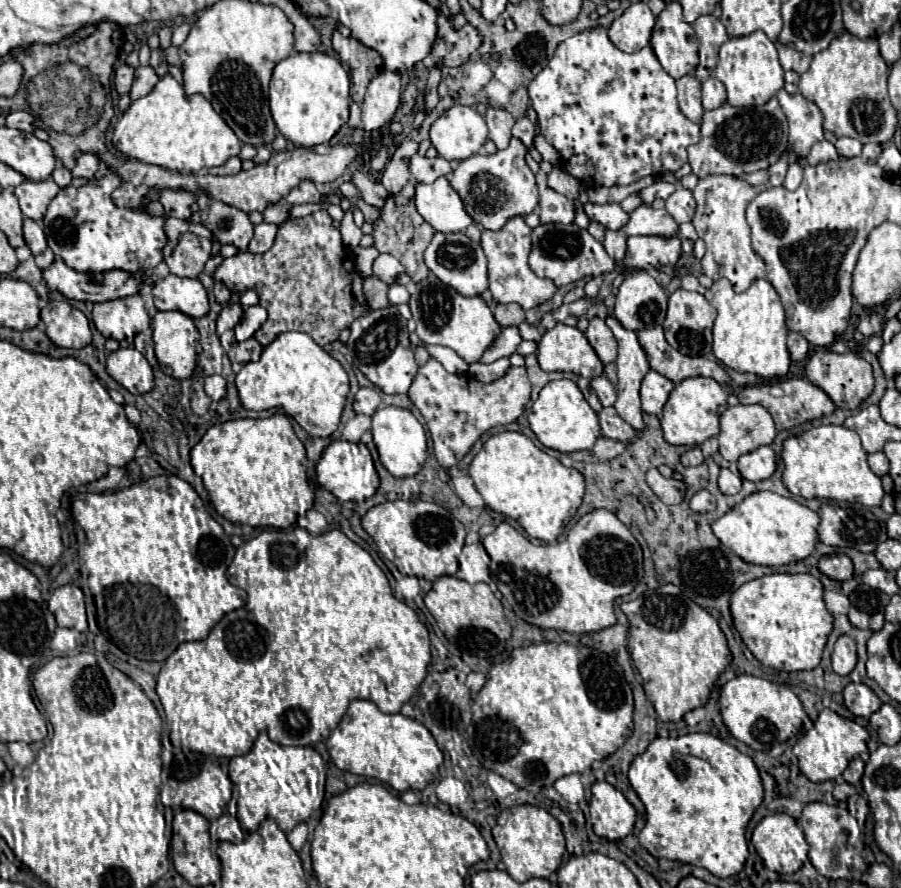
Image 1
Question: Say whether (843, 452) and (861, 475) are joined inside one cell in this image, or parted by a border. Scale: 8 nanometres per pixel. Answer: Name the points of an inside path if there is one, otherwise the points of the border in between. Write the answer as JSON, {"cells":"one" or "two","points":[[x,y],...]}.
{"cells":"one","points":[[849,466]]}

